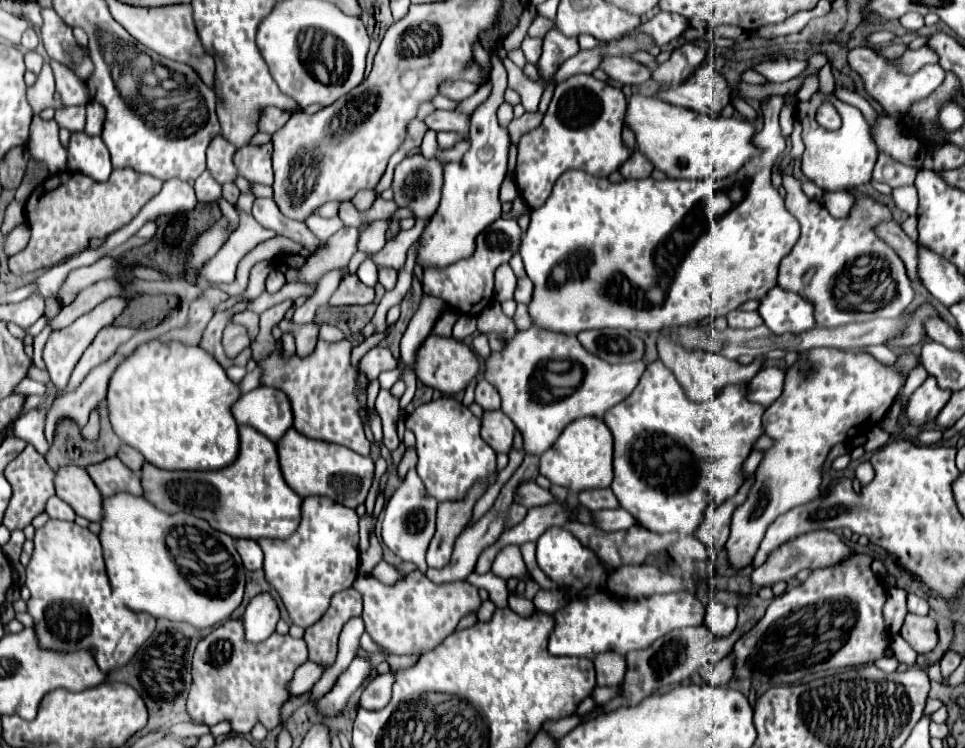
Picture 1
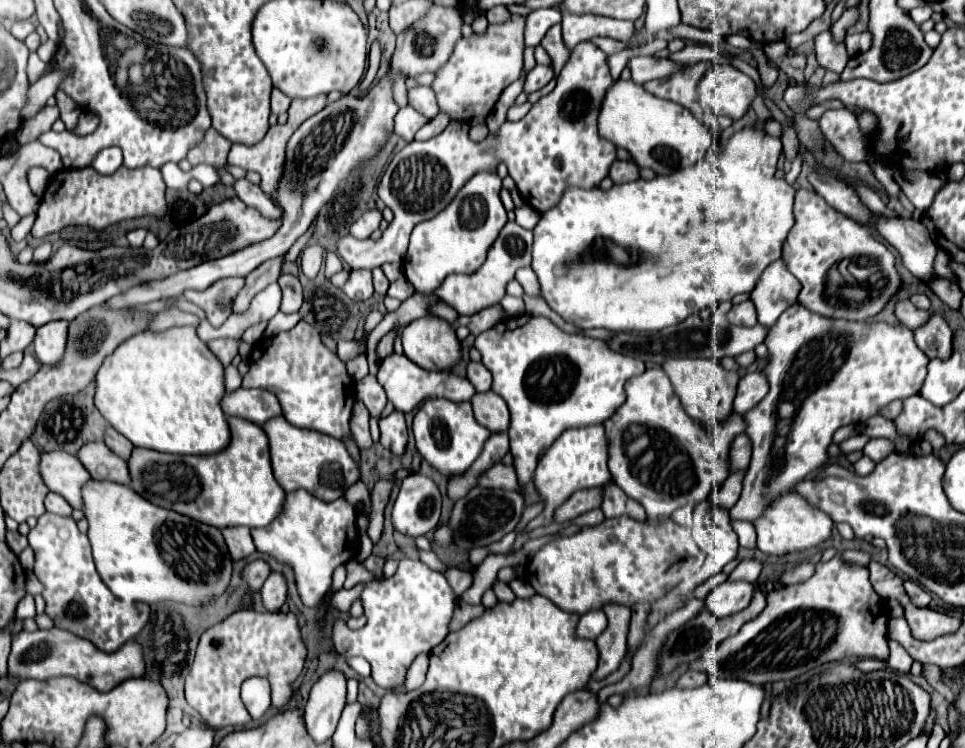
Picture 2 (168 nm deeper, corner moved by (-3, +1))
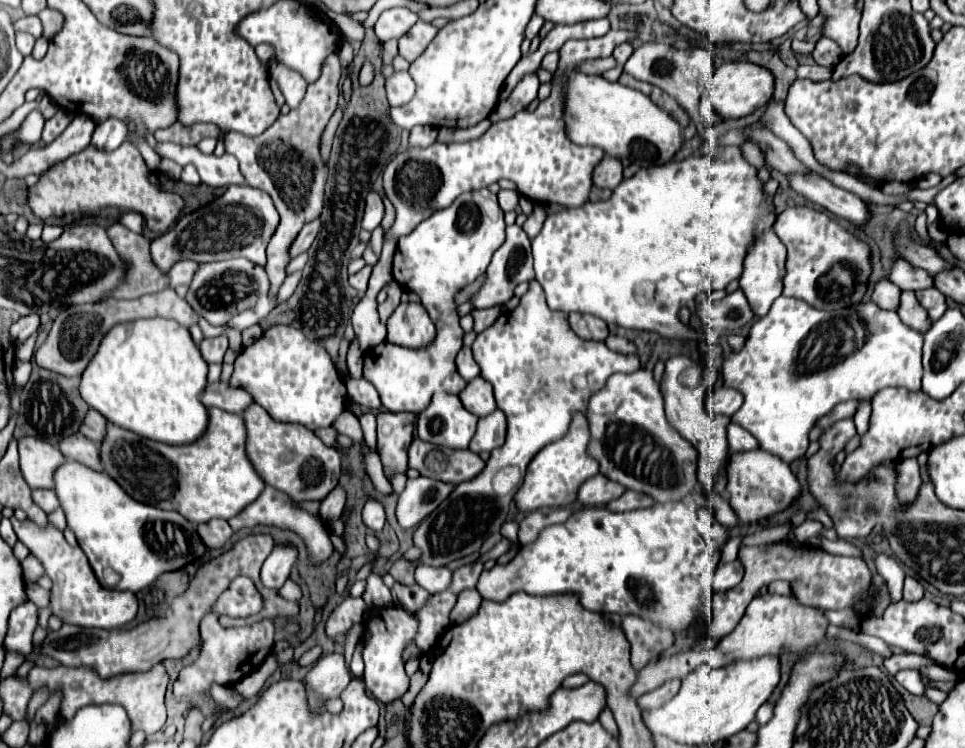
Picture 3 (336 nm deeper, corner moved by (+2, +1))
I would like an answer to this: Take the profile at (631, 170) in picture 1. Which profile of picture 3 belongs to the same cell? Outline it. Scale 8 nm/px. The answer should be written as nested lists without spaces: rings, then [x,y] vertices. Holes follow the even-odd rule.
[[[606,156],[598,164],[598,168],[594,168],[594,176],[592,176],[594,186],[610,188],[610,190],[614,190],[622,182],[622,178],[624,176],[622,176],[622,164],[620,164],[620,160],[618,158],[610,158],[610,156]]]

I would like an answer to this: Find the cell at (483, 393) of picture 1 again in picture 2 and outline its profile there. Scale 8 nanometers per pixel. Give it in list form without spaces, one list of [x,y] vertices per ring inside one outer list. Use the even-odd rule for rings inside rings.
[[[467,362],[467,380],[475,386],[477,392],[491,390],[491,372],[481,362]]]

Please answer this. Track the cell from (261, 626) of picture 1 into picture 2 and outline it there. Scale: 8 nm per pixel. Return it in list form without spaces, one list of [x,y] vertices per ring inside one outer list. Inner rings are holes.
[[[271,572],[261,588],[263,604],[269,608],[269,612],[279,612],[283,602],[287,600],[287,580],[281,572]]]

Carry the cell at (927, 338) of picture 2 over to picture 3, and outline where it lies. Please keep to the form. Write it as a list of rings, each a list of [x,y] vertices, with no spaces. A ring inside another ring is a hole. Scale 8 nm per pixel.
[[[902,292],[902,308],[898,310],[898,316],[908,328],[920,334],[926,334],[932,328],[932,320],[928,312],[918,304],[914,292]]]

